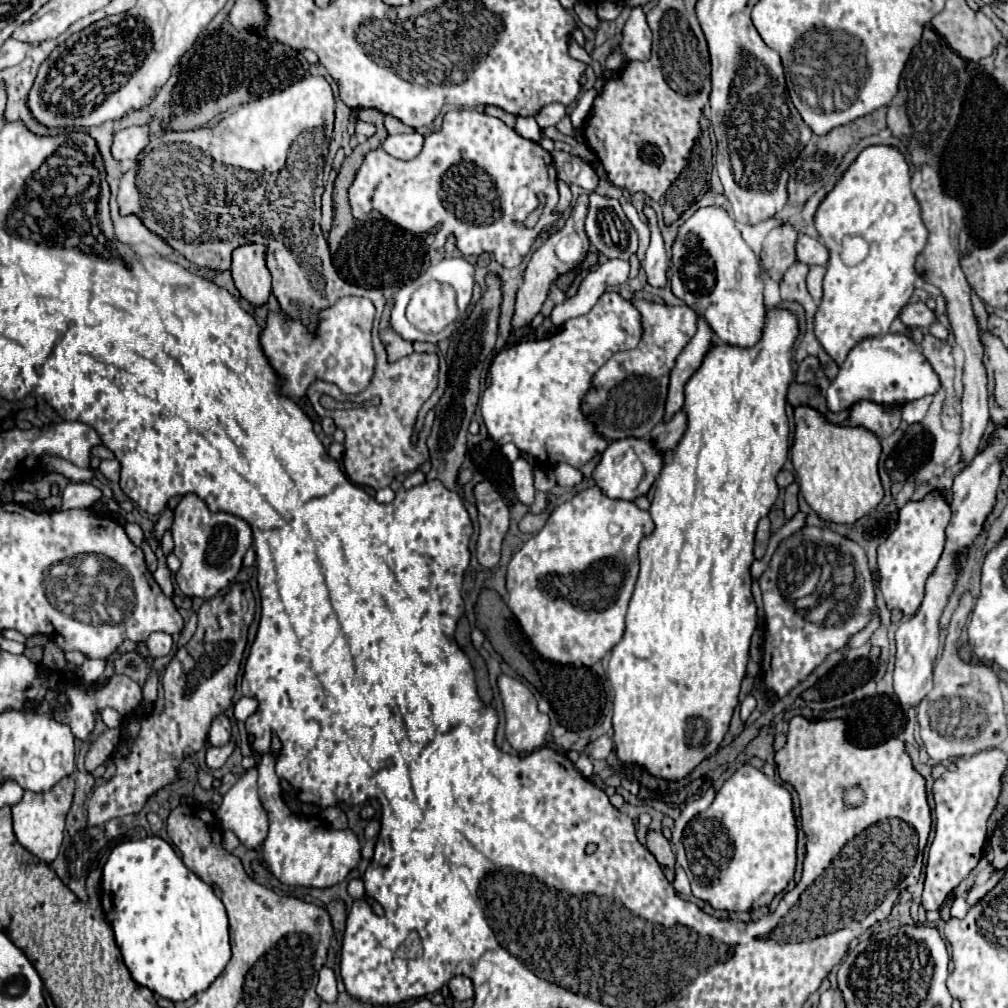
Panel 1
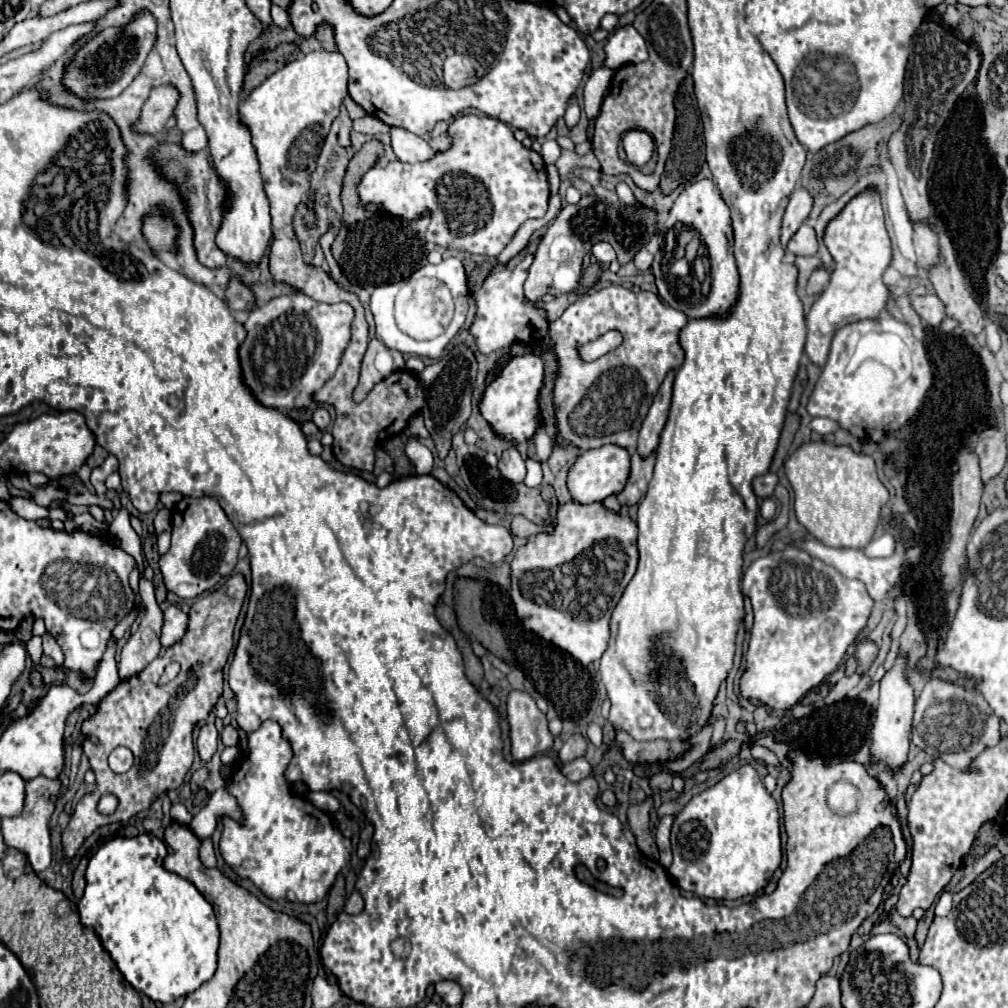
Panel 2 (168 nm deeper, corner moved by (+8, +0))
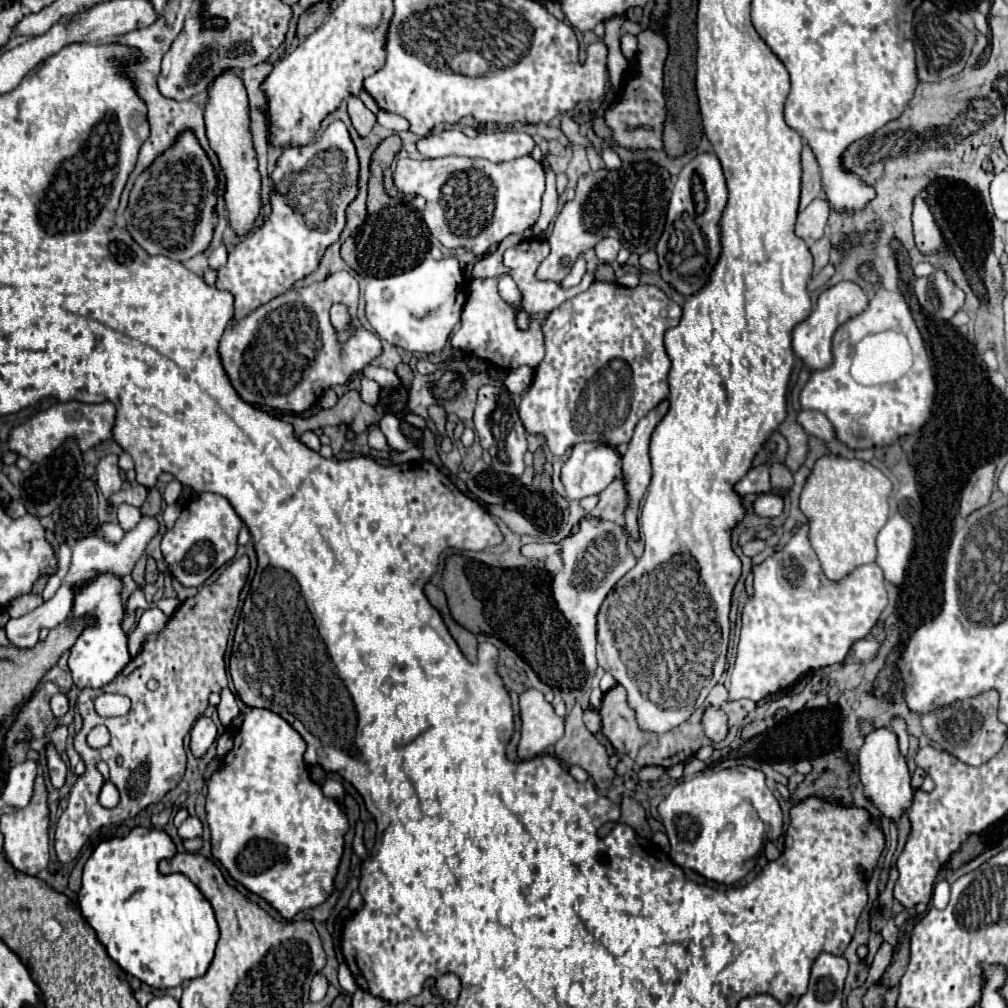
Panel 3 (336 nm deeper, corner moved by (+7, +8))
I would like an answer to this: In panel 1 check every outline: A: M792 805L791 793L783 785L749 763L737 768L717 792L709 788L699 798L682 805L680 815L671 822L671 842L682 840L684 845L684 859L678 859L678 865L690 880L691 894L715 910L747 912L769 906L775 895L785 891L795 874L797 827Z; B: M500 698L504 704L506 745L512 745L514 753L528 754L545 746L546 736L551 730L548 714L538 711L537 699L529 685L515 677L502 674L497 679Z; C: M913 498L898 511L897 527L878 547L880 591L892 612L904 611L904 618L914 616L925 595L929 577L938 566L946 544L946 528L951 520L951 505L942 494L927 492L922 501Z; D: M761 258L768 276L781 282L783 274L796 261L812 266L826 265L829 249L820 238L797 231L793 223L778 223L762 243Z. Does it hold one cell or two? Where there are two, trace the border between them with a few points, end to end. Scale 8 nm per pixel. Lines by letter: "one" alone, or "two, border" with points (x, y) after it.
A: two, border (715, 792), (711, 803), (704, 810), (698, 812), (685, 825), (680, 837), (681, 839)
B: one
C: one
D: two, border (800, 233), (794, 245), (797, 260)

